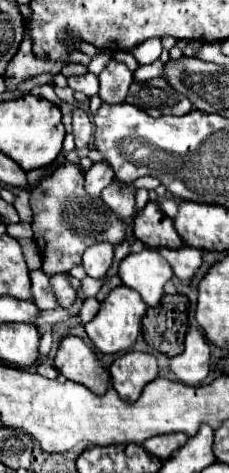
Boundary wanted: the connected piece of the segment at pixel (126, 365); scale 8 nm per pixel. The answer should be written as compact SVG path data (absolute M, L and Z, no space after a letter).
M125 352L111 364L109 372L117 394L127 402L135 402L145 384L157 378L157 360L151 354Z

